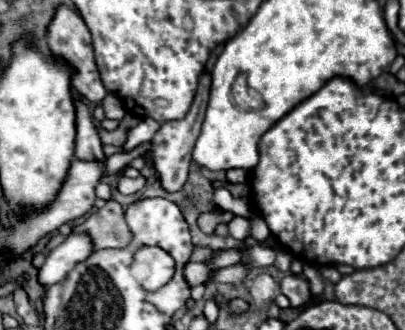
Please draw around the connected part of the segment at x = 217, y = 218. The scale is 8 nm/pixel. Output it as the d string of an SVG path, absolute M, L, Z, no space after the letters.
M216 208L216 210L210 210L210 212L202 214L202 216L198 218L198 226L200 226L206 234L212 234L214 228L216 228L218 224L222 224L222 222L230 222L232 218L234 218L232 212L226 212L226 210Z

